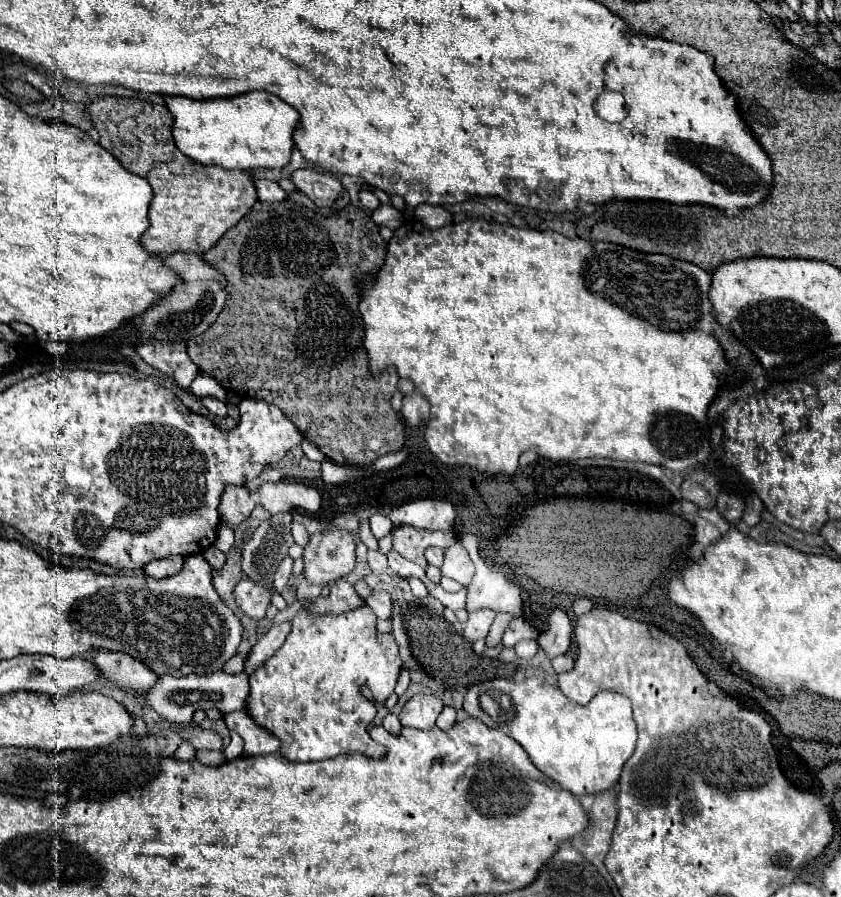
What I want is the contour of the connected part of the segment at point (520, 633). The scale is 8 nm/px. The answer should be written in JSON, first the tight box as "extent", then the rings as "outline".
{"extent":[503,617,539,647],"outline":[[[519,617],[519,619],[513,619],[509,623],[509,627],[505,629],[503,645],[513,647],[521,639],[537,639],[537,637],[539,637],[539,631],[535,627],[531,627],[523,617]]]}

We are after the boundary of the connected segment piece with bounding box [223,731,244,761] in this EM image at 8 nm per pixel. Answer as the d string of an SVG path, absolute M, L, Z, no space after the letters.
M231 731L231 743L229 743L228 747L224 750L223 755L225 756L227 761L231 761L236 759L237 757L243 754L243 740L237 734Z

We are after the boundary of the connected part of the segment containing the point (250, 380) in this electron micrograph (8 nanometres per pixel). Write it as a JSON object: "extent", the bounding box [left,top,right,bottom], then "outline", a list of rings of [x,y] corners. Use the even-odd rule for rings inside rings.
{"extent":[187,201,405,465],"outline":[[[255,201],[251,211],[235,227],[231,227],[215,243],[215,247],[211,247],[203,255],[203,259],[209,265],[213,265],[215,269],[219,269],[225,275],[227,301],[225,301],[223,311],[219,313],[219,319],[203,335],[197,335],[191,343],[187,343],[187,351],[189,351],[191,361],[201,371],[207,371],[211,377],[215,377],[227,391],[233,391],[233,393],[237,393],[241,397],[263,399],[263,401],[279,407],[283,411],[283,415],[287,415],[287,419],[291,419],[295,423],[299,433],[305,435],[305,439],[309,439],[311,443],[315,443],[319,447],[319,451],[323,451],[323,455],[329,457],[331,461],[335,461],[337,465],[367,465],[367,463],[375,461],[377,457],[399,451],[403,447],[403,441],[405,441],[405,425],[403,425],[401,415],[397,415],[395,411],[391,415],[391,397],[397,391],[399,377],[395,375],[393,367],[387,369],[377,379],[369,373],[367,353],[365,353],[365,347],[363,347],[363,321],[361,321],[361,315],[359,315],[359,309],[357,309],[359,291],[361,291],[359,283],[361,283],[365,273],[379,271],[379,267],[383,265],[385,245],[387,243],[381,239],[379,227],[371,221],[369,213],[355,207],[355,205],[347,205],[339,213],[333,213],[333,215],[325,217],[325,215],[319,215],[319,213],[303,207],[303,205],[291,203],[291,201],[279,201],[279,203]]]}

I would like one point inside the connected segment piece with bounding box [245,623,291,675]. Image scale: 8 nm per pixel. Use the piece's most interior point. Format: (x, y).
(267, 644)

